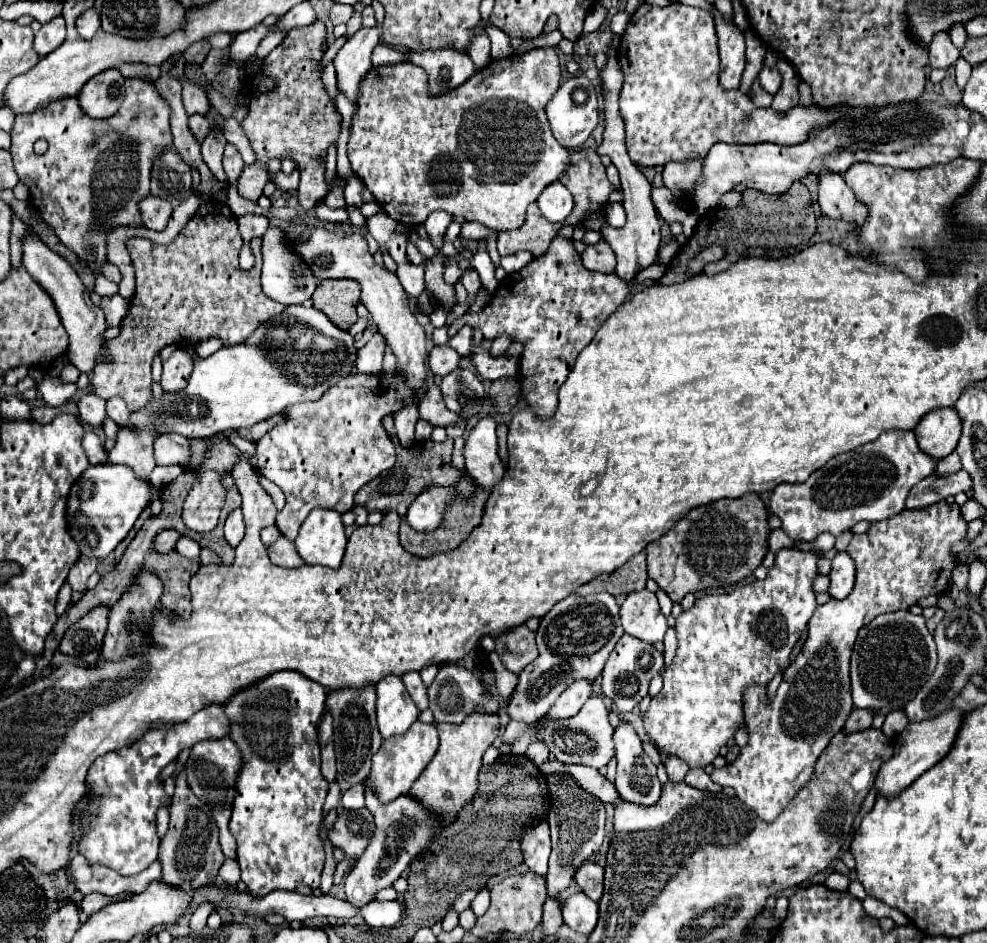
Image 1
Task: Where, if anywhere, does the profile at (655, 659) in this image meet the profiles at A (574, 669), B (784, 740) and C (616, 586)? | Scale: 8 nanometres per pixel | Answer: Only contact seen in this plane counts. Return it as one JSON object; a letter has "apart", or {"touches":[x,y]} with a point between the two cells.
{"A":{"touches":[610,652]},"B":"apart","C":"apart"}

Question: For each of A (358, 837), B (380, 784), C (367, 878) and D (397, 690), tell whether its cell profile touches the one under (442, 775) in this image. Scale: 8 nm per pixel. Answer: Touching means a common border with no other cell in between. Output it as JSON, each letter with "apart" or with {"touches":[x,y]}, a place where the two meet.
{"A":"apart","B":{"touches":[429,761]},"C":{"touches":[424,806]},"D":"apart"}

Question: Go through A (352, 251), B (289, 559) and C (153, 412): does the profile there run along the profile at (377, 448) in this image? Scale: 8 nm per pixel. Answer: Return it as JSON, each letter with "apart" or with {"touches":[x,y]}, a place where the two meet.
{"A":{"touches":[405,382]},"B":{"touches":[287,538]},"C":{"touches":[318,398]}}

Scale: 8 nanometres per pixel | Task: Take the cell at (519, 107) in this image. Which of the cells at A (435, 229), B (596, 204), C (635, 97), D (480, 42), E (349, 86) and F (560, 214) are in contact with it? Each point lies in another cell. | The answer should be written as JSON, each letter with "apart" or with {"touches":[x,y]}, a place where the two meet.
{"A":{"touches":[440,211]},"B":{"touches":[568,168]},"C":"apart","D":{"touches":[485,65]},"E":{"touches":[360,82]},"F":{"touches":[545,189]}}

